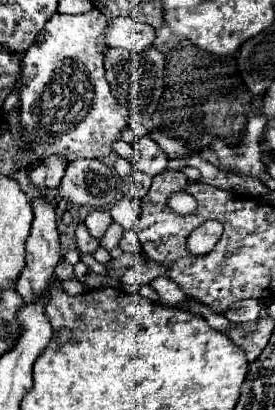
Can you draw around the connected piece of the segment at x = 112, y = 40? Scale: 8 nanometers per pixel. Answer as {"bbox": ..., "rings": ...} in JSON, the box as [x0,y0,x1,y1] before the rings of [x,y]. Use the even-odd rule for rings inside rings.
{"bbox":[106,16,154,52],"rings":[[[116,16],[106,26],[106,44],[120,46],[128,52],[142,52],[154,42],[154,28],[130,16]]]}

